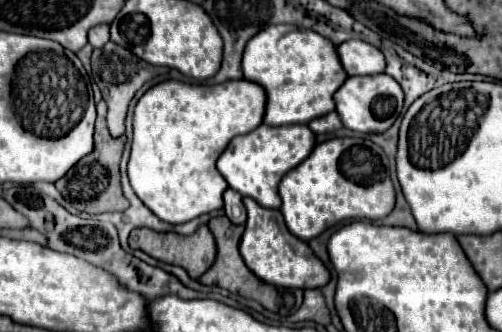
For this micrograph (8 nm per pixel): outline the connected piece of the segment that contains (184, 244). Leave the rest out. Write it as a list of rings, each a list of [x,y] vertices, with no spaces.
[[[206,224],[198,226],[198,230],[192,236],[180,236],[176,232],[152,232],[152,230],[148,230],[148,232],[136,230],[136,232],[132,232],[132,238],[134,236],[136,236],[136,246],[132,244],[132,248],[140,248],[142,252],[150,254],[152,258],[156,258],[160,262],[182,266],[190,274],[190,278],[200,278],[214,264],[214,258],[216,258],[214,236]]]

